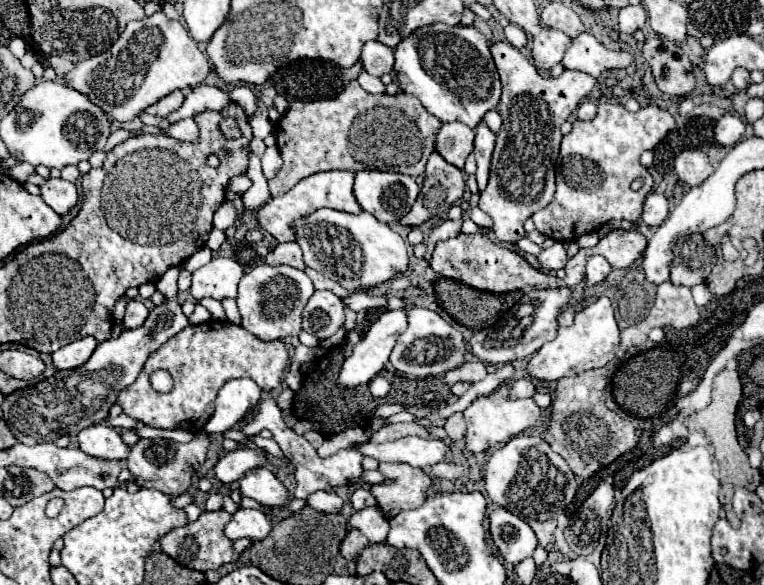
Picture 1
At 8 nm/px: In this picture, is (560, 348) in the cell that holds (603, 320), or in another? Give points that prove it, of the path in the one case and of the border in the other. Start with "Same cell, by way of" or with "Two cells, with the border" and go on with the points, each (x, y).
Same cell, by way of (585, 341)

